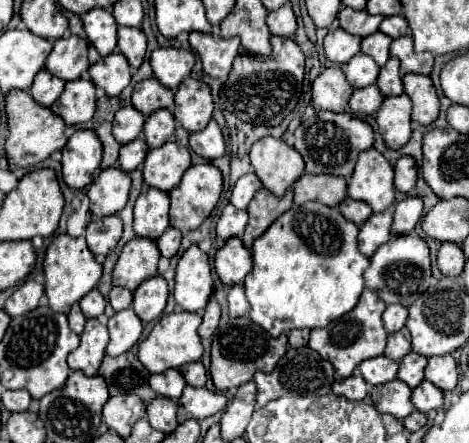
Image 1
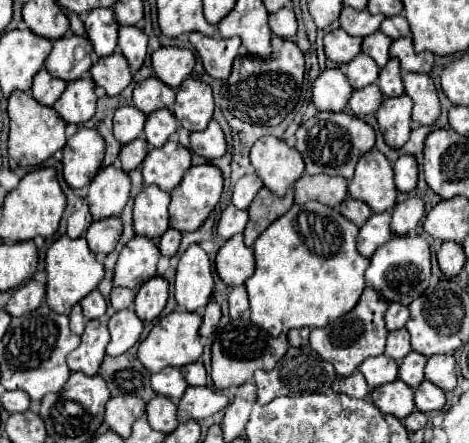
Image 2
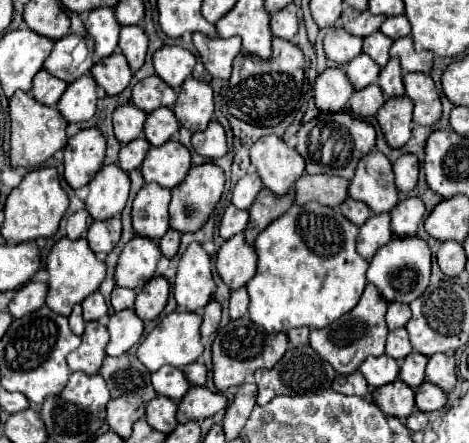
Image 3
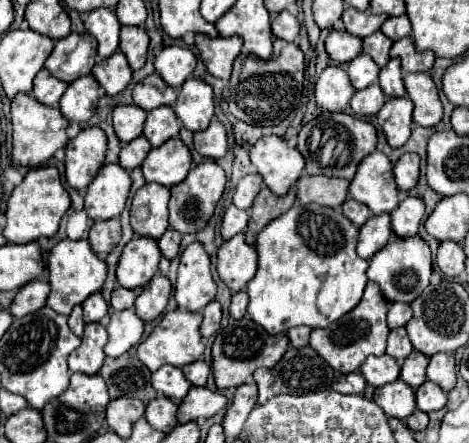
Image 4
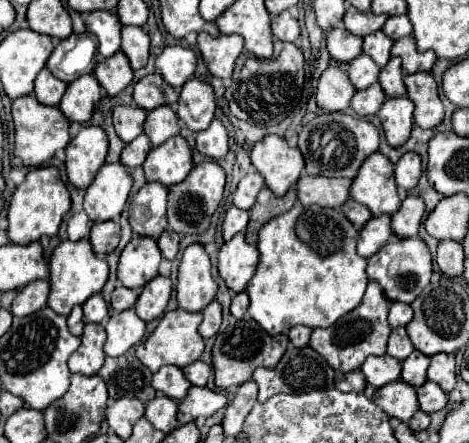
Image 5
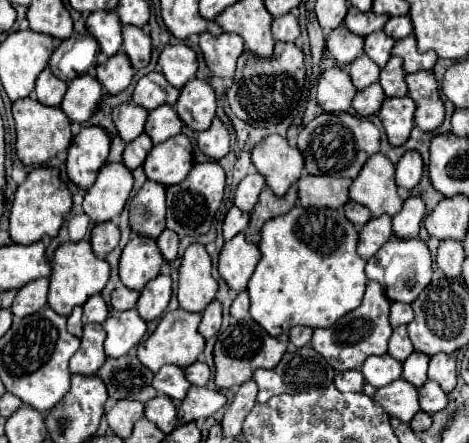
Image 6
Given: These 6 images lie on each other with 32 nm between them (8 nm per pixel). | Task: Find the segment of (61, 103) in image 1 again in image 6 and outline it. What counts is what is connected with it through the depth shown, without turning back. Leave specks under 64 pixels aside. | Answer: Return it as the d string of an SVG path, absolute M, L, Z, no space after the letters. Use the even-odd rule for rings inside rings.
M82 74L68 84L68 92L60 108L70 120L86 122L96 112L100 98L102 98L102 84L94 76Z

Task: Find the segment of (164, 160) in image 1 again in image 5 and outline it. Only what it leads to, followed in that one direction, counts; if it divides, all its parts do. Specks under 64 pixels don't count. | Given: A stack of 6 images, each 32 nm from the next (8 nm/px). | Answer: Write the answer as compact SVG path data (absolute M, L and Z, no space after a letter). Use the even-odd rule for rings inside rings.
M172 136L164 144L150 150L144 162L144 174L150 182L160 182L164 186L174 186L182 182L192 170L192 150L186 138Z

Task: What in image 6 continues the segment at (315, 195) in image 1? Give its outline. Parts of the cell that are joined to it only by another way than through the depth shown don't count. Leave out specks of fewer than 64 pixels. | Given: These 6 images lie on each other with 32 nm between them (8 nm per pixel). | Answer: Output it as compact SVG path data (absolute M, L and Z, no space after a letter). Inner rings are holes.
M302 176L298 180L298 200L304 208L342 208L348 198L352 180L340 180L334 176Z

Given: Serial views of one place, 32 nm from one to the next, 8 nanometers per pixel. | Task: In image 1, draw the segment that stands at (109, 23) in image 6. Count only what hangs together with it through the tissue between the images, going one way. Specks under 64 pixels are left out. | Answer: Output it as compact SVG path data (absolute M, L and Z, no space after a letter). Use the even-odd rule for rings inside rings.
M94 8L82 18L86 36L90 44L98 50L100 56L108 56L116 48L116 30L118 24L108 8Z

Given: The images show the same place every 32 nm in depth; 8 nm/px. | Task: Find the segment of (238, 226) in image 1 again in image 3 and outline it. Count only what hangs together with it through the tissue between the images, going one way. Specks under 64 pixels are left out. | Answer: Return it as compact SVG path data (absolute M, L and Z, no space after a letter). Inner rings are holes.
M228 206L220 222L220 236L224 240L230 240L234 234L244 232L246 226L248 226L248 212L236 206Z

